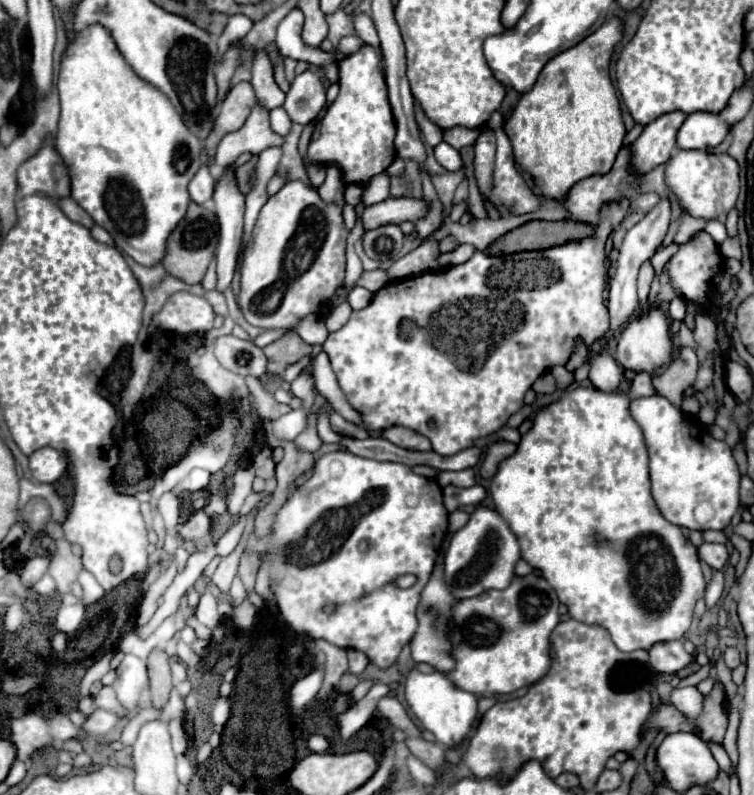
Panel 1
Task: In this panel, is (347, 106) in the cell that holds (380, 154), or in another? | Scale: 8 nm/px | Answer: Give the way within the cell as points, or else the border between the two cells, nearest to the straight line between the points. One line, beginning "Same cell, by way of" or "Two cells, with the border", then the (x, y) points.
Same cell, by way of (379, 124)

